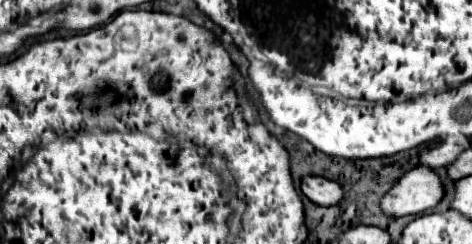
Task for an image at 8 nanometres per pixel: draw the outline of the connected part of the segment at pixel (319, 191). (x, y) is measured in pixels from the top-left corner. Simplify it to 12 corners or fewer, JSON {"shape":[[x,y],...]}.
{"shape":[[304,178],[302,192],[318,206],[344,198],[338,182]]}

